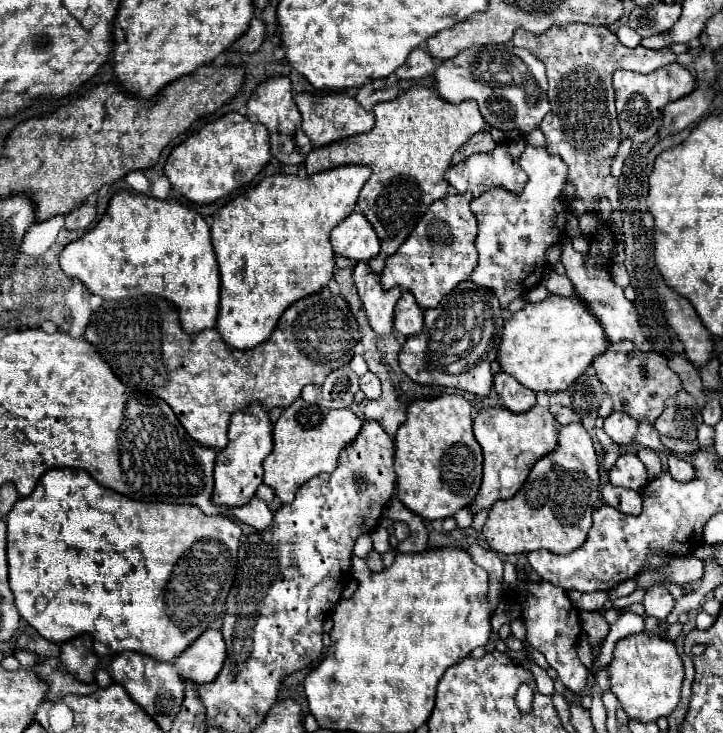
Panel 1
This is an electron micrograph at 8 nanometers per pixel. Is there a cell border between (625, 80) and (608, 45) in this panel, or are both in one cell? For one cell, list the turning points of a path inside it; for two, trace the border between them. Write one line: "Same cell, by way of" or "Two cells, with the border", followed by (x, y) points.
Two cells, with the border (619, 124), (615, 106), (615, 91), (612, 83), (614, 73), (619, 70), (625, 70), (646, 74), (677, 62)

